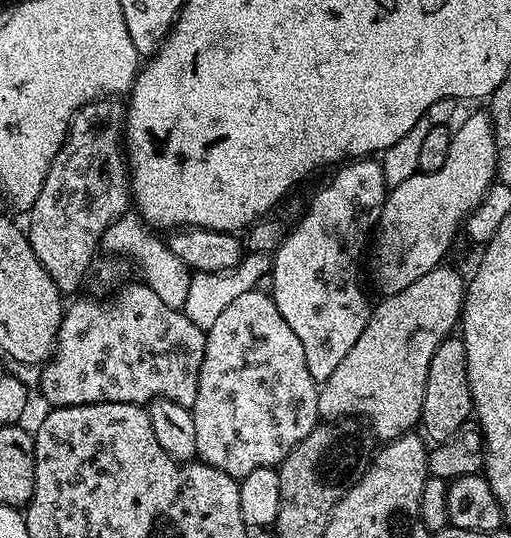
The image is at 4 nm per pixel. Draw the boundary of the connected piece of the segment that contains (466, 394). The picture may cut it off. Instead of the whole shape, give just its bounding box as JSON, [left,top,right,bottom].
[421,334,473,445]

